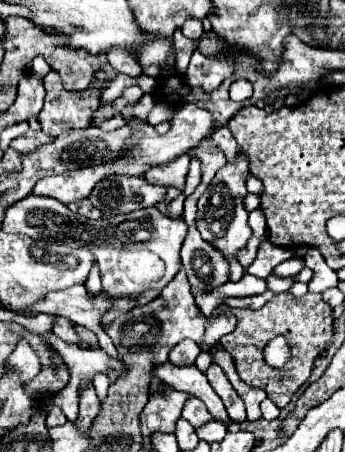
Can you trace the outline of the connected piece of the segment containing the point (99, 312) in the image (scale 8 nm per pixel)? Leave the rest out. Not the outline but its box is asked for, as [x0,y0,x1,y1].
[33,286,118,357]

